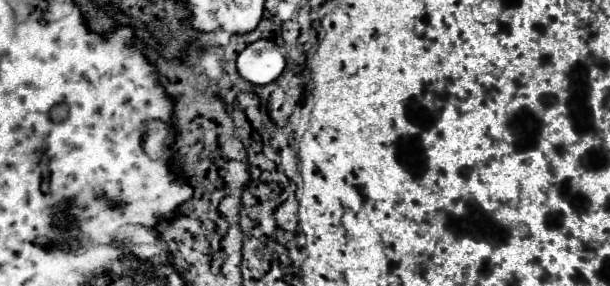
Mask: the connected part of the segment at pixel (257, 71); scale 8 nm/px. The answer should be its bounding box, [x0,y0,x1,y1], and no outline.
[238,39,286,85]

